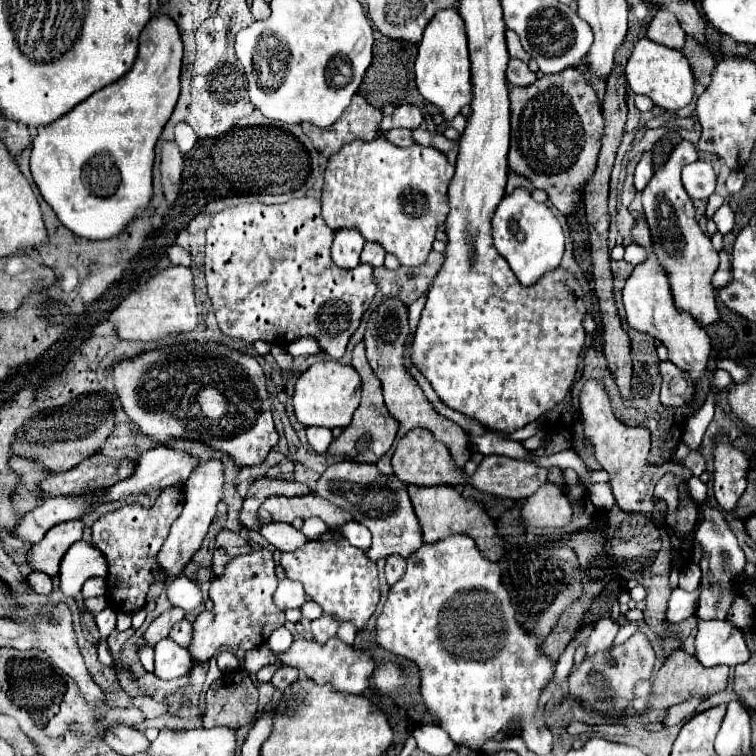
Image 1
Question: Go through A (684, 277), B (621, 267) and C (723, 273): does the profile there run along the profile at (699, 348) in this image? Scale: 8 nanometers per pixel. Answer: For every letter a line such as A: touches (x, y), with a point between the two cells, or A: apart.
A: touches (660, 263)
B: touches (629, 276)
C: apart

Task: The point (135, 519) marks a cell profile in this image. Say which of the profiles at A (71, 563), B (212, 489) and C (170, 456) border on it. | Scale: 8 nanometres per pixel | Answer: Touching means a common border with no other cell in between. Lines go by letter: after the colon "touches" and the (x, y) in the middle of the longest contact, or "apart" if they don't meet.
A: touches (103, 555)
B: touches (169, 532)
C: touches (171, 485)

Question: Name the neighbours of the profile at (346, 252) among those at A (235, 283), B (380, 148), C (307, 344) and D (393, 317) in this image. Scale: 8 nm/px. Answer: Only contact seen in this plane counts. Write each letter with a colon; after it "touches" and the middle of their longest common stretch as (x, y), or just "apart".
A: touches (334, 261)
B: touches (353, 227)
C: apart
D: apart

